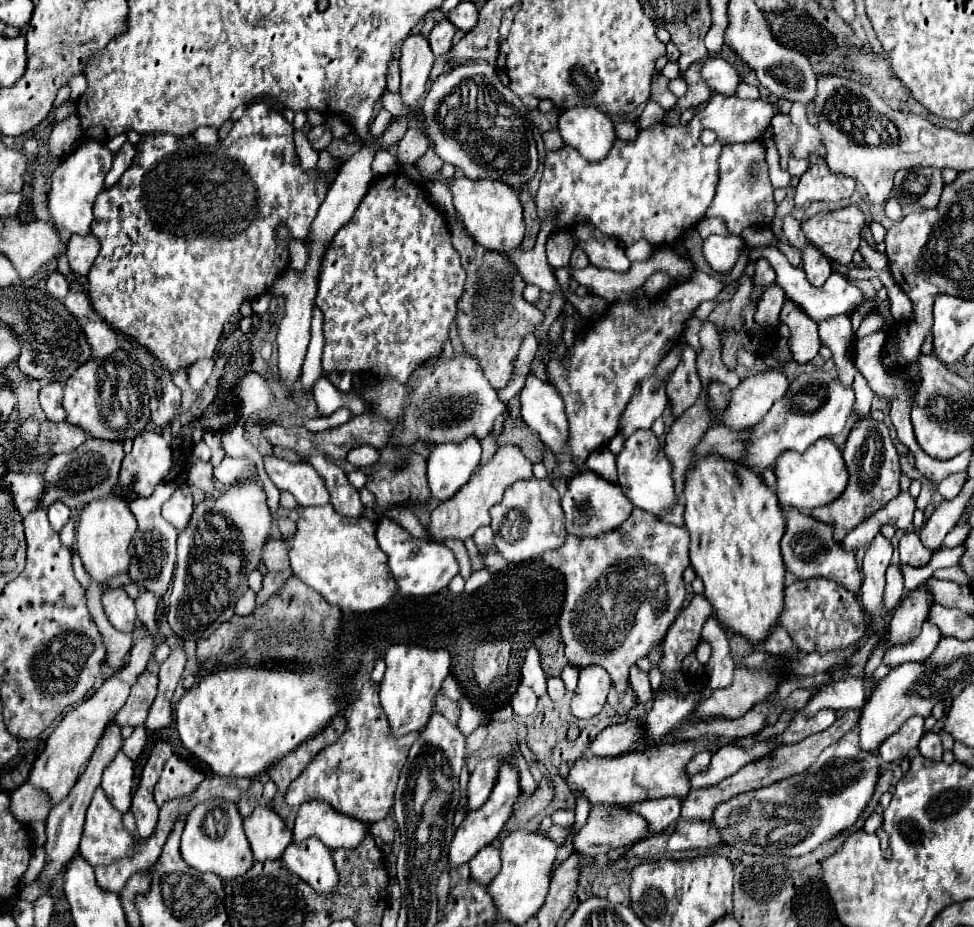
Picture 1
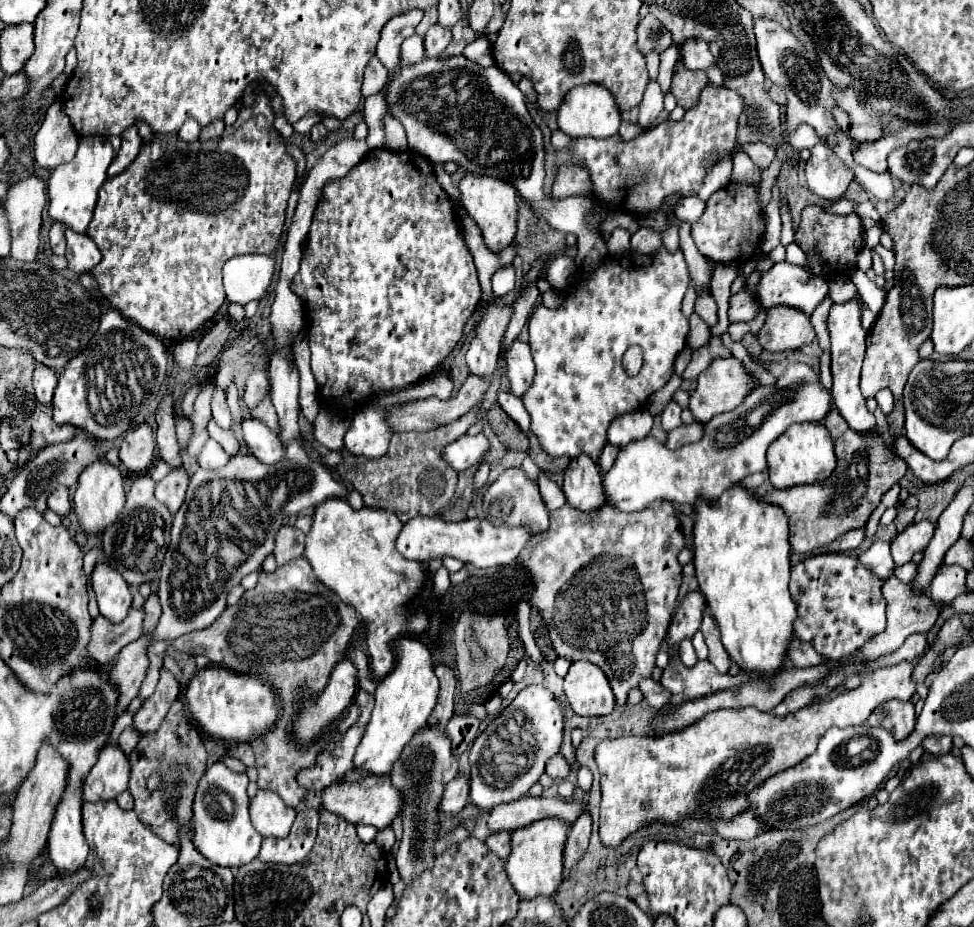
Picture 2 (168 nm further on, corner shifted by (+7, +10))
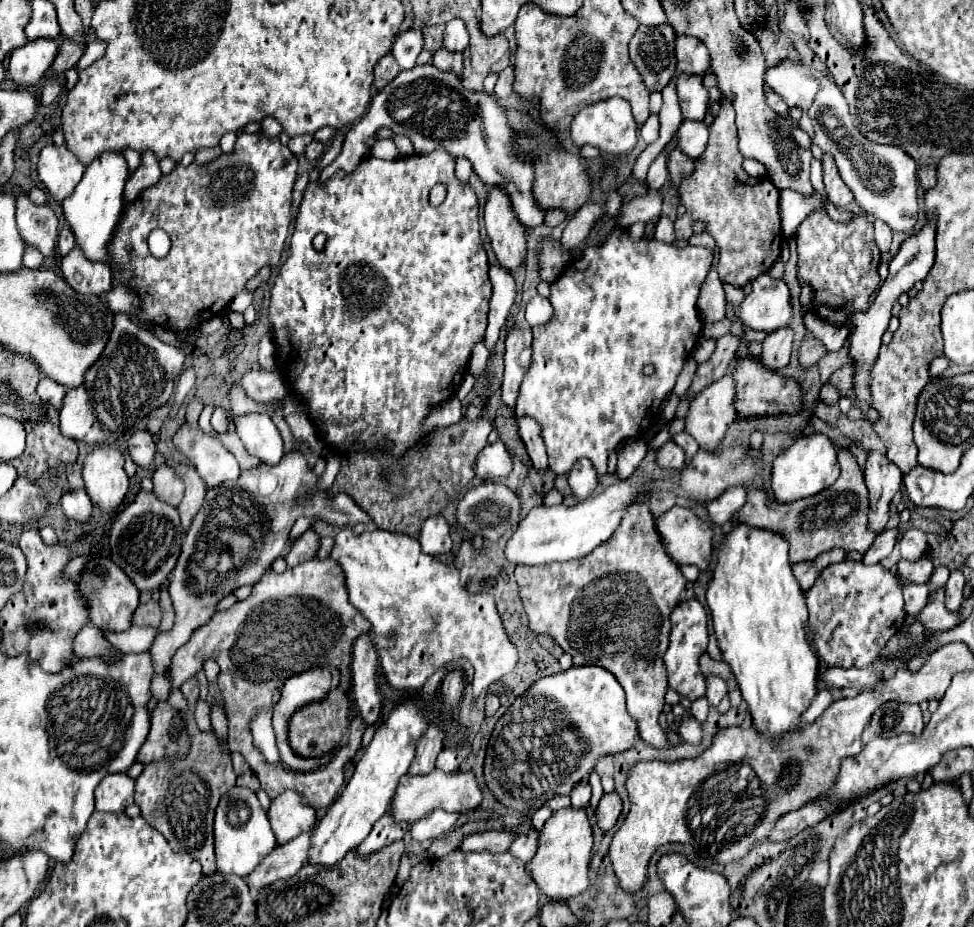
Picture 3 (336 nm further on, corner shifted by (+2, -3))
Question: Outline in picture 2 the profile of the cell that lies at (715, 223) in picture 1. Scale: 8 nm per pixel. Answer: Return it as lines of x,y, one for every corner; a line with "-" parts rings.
722,187
708,199
704,215
692,225
692,239
704,257
716,263
738,263
754,253
756,243
760,245
762,231
764,217
756,201
756,191
734,191
734,187

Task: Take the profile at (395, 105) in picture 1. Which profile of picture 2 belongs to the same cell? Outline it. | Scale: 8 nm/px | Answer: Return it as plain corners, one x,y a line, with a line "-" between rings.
374,57
368,67
368,71
364,73
364,83
362,83
362,95
368,97
368,95
374,95
382,89
382,83
388,81
388,69

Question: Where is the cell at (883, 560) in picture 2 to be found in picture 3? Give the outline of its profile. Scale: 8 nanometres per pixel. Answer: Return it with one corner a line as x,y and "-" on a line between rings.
905,584
903,586
903,596
905,596
905,612
907,614
919,614
929,598
929,588
927,584

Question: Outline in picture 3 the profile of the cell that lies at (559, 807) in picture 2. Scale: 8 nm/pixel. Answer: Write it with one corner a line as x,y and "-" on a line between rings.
487,830
487,832
475,832
475,834
469,834
461,840
459,844
459,850
463,852
491,852
491,854
497,854
497,852
505,852
509,848
509,844
515,840
515,832
507,832
507,830

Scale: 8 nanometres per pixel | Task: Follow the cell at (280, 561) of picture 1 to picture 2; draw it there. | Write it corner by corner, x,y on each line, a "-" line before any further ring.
282,527
276,533
272,555
276,557
278,567
300,557
302,551
304,551
304,533
302,531
298,531
296,527

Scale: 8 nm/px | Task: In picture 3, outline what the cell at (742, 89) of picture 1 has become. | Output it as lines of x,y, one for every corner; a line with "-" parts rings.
677,74
675,90
679,96
679,106
683,110
685,120
703,120
707,110
707,90
703,86
703,78
699,74

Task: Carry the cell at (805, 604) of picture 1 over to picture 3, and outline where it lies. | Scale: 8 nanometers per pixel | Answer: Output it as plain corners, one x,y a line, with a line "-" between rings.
839,562
827,566
815,586
807,592
813,646
829,666
867,668
875,662
879,648
899,632
905,622
903,588
895,572
881,564
865,566
863,562

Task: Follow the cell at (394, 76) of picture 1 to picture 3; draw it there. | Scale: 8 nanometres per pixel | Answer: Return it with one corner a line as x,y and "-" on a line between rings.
415,28
401,32
393,44
393,56
403,70
409,70
415,66
421,50
423,50
423,34
421,30
415,30

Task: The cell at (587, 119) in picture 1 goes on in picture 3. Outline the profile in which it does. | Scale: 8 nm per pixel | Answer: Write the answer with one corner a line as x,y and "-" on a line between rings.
601,100
599,104
591,104
581,108
575,120
571,122
571,138
577,146
591,144
599,148
603,154
611,156
627,156
637,144
637,122
633,120
631,106
625,100

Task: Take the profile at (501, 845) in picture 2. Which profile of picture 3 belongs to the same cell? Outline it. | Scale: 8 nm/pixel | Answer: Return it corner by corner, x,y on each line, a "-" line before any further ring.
531,830
527,834
521,834
513,840
511,844
511,854
513,856
519,856
519,860
525,860
529,862
531,856
535,856
537,852
537,846
539,846
539,830

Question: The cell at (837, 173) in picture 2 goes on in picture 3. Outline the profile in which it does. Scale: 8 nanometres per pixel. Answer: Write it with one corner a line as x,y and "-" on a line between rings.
823,154
821,162
823,162
823,180
825,180
829,200
837,208
847,208
853,202
853,196
851,196
851,190
847,188
847,184
843,184
843,180
841,180
839,170
835,168
835,160
831,160
831,156

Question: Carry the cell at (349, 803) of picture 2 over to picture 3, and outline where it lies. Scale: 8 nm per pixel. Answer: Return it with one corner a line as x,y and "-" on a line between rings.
433,770
427,776
405,774
403,780
399,782
399,788
397,788
393,802
391,802
391,816
397,822
407,820
409,824
413,824
421,816
425,816
427,812
433,812
437,808
443,808
447,812
459,812
459,814
475,810
481,804
481,800
483,800
483,790
481,790
473,770
455,770
451,774
445,774
441,770

